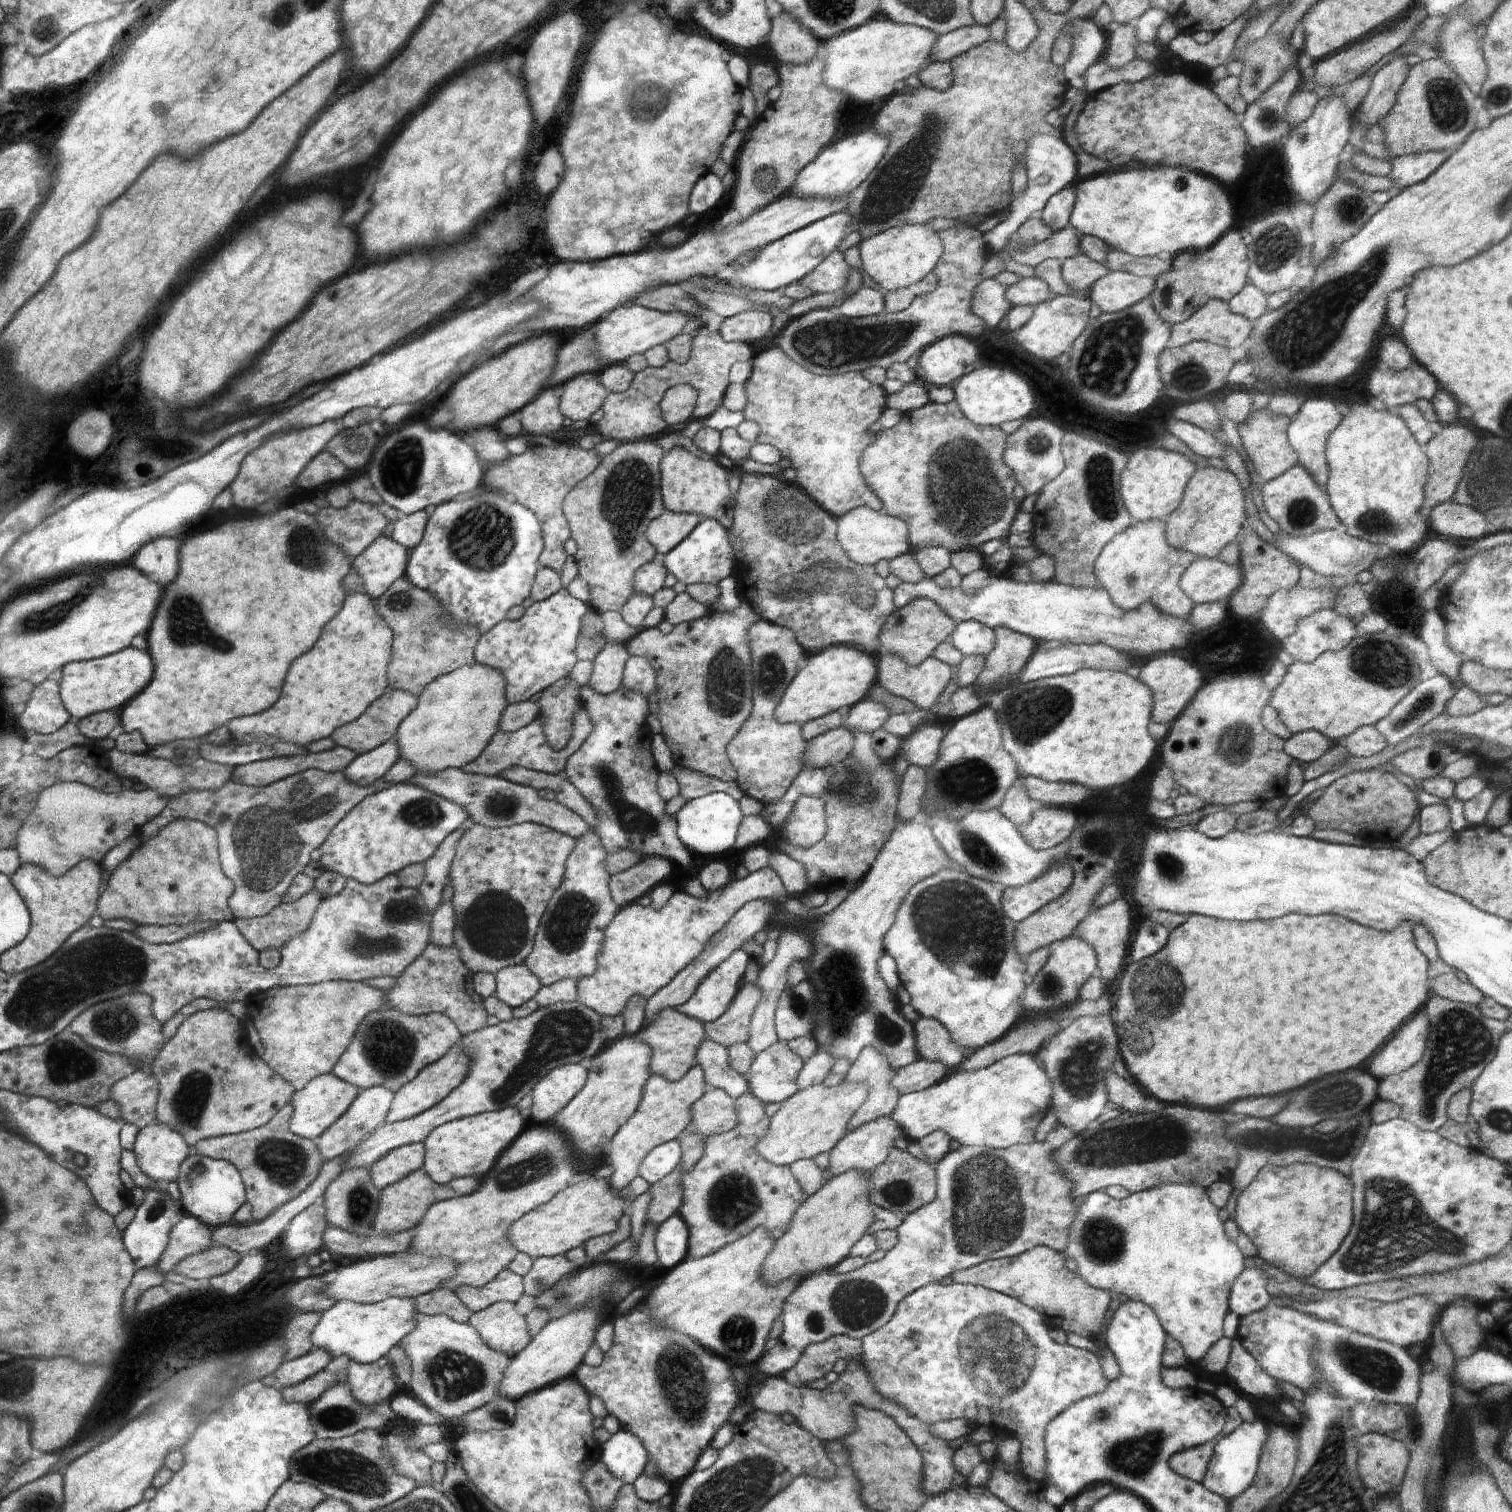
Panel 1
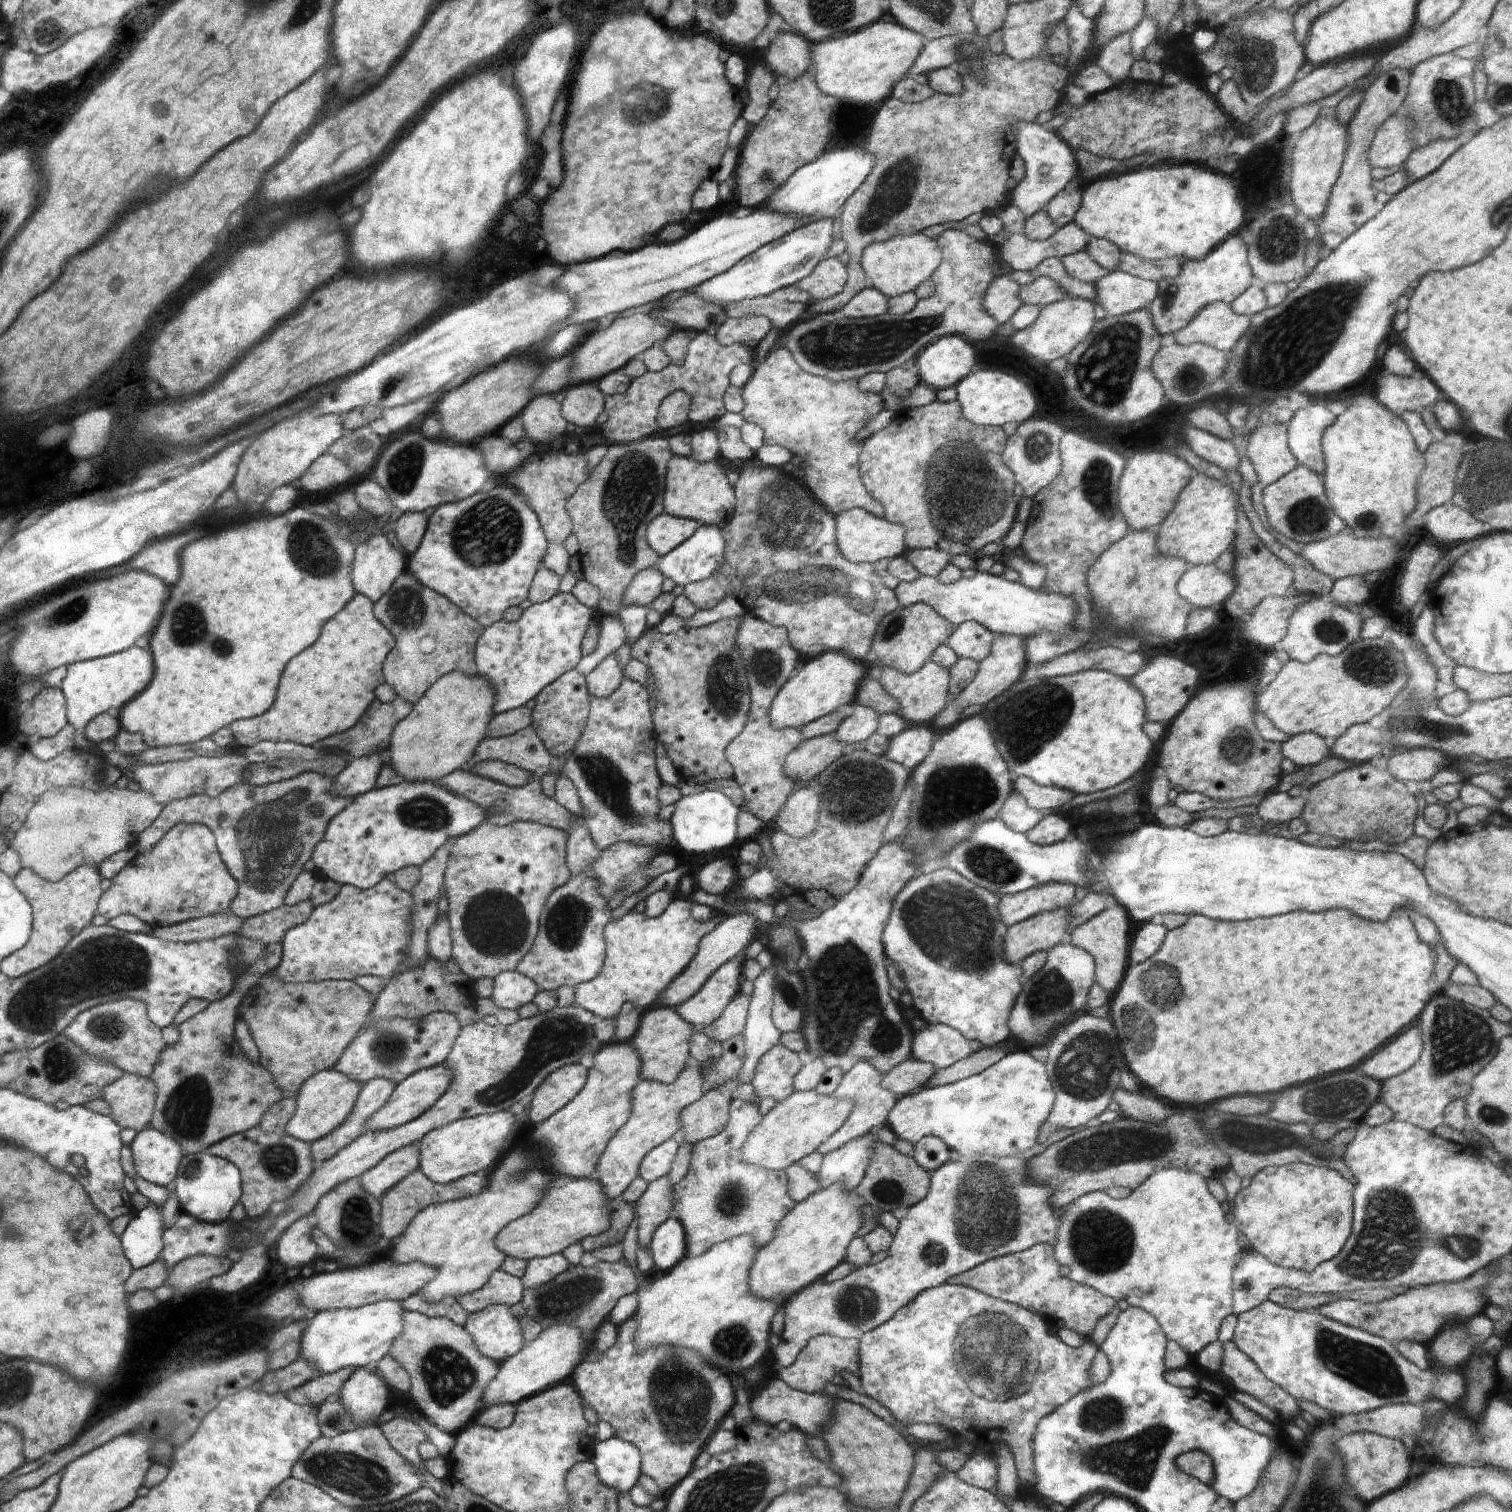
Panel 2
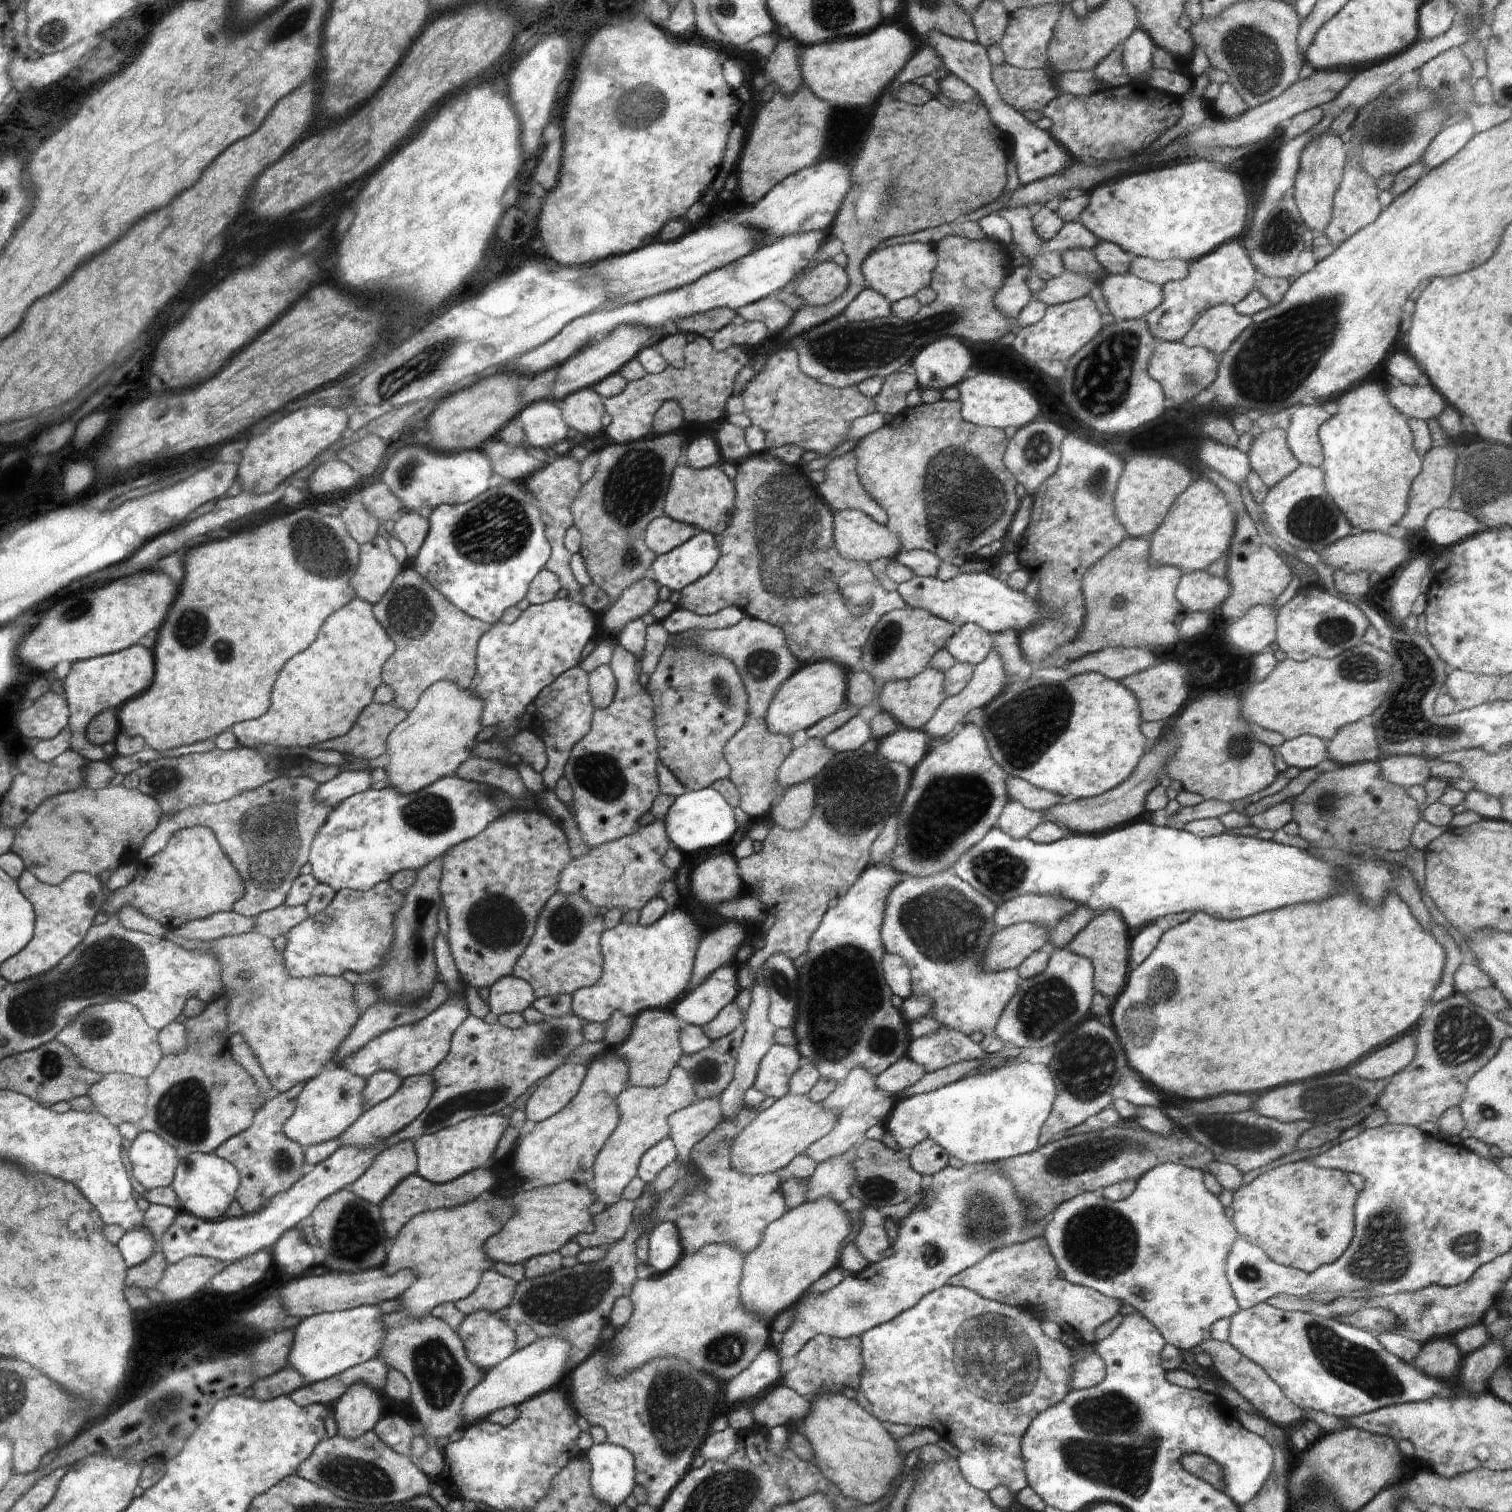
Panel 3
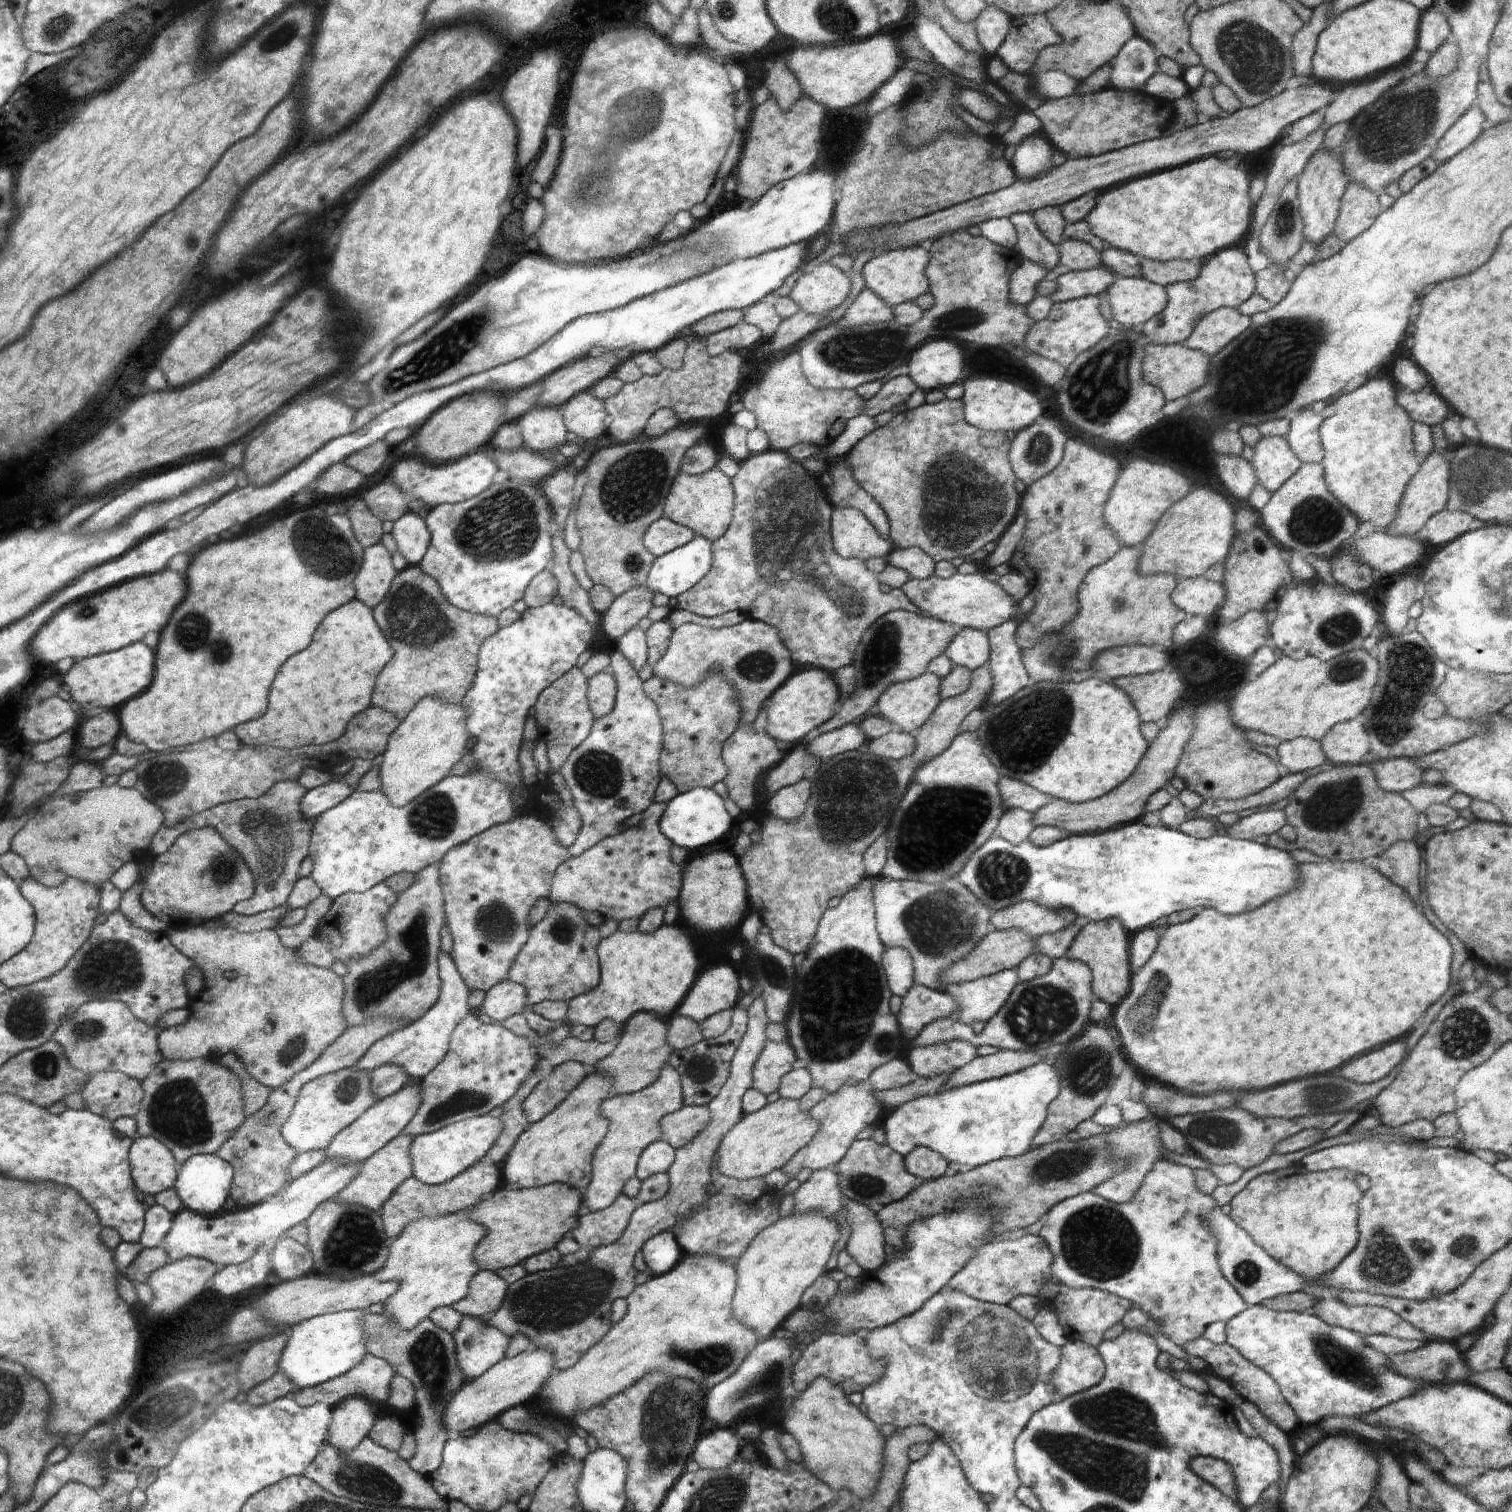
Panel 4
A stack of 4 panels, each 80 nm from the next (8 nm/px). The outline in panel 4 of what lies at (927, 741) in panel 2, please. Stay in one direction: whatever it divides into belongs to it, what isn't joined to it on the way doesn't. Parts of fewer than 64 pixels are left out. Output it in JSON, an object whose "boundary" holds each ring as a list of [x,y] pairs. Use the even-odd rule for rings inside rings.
{"boundary":[[[902,730],[890,731],[879,739],[868,740],[867,752],[872,752],[879,757],[887,759],[903,759],[910,756],[916,748],[917,740],[913,734]]]}

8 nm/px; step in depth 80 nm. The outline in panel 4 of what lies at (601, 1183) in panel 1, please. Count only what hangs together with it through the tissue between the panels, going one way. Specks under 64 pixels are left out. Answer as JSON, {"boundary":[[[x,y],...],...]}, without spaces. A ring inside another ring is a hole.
{"boundary":[[[550,1183],[541,1187],[505,1188],[471,1210],[468,1216],[487,1228],[487,1236],[475,1248],[475,1263],[484,1270],[498,1271],[526,1262],[532,1255],[558,1247],[559,1240],[578,1227],[582,1196],[576,1187]]]}

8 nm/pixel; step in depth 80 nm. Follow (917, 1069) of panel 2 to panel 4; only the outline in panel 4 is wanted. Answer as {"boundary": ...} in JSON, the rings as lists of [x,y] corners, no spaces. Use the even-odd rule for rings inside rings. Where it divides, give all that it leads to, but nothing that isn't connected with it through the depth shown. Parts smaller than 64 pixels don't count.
{"boundary":[[[901,1057],[876,1068],[866,1082],[874,1092],[877,1092],[906,1086],[918,1077],[909,1065],[908,1060]]]}

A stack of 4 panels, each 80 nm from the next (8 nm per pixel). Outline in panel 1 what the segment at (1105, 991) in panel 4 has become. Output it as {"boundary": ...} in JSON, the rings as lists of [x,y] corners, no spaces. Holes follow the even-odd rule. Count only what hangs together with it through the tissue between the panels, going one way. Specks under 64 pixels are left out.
{"boundary":[[[1119,894],[1114,902],[1109,902],[1092,910],[1086,918],[1080,921],[1074,931],[1074,934],[1091,944],[1095,949],[1098,956],[1097,973],[1106,985],[1117,978],[1116,972],[1120,968],[1122,954],[1126,954],[1126,942],[1128,942],[1130,922],[1132,922],[1131,904],[1132,902],[1126,896]]]}

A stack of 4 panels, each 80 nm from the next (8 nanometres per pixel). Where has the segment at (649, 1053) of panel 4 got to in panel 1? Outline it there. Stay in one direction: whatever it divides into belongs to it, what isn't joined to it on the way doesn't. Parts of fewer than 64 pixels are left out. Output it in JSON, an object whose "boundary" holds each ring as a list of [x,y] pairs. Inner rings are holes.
{"boundary":[[[673,1008],[661,1010],[654,1022],[646,1024],[638,1036],[653,1048],[652,1073],[677,1081],[697,1064],[697,1052],[707,1038],[706,1024],[696,1017],[685,1015]]]}

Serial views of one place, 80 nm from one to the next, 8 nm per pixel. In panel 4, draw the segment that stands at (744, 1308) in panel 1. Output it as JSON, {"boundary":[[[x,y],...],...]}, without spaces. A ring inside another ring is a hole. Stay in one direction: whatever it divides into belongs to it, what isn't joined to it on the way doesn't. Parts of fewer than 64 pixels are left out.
{"boundary":[[[687,1254],[672,1270],[635,1284],[632,1294],[626,1297],[629,1308],[624,1318],[598,1344],[589,1348],[578,1363],[549,1376],[536,1398],[538,1404],[554,1412],[558,1418],[572,1420],[578,1412],[605,1403],[612,1395],[634,1386],[644,1375],[654,1371],[693,1380],[708,1390],[722,1383],[739,1370],[747,1356],[762,1342],[759,1333],[736,1320],[732,1303],[737,1286],[738,1270],[724,1258],[713,1254]]]}

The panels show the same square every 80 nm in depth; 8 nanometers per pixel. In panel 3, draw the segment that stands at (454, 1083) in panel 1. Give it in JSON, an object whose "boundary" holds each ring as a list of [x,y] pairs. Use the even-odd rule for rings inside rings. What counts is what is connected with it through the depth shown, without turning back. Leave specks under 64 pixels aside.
{"boundary":[[[431,1072],[425,1075],[414,1075],[406,1077],[402,1080],[399,1090],[391,1096],[390,1099],[383,1100],[375,1107],[364,1111],[342,1135],[339,1136],[341,1146],[344,1145],[358,1145],[359,1147],[367,1147],[370,1145],[383,1145],[383,1140],[387,1139],[395,1132],[402,1131],[408,1124],[414,1122],[422,1112],[430,1104],[433,1095],[437,1090],[435,1078]]]}

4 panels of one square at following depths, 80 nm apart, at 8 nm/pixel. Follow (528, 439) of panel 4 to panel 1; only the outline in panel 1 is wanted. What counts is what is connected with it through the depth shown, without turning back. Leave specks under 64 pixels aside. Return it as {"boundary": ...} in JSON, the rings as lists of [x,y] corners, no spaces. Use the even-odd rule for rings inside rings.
{"boundary":[[[550,386],[542,391],[530,403],[520,410],[521,423],[527,434],[550,434],[556,432],[562,422],[564,415],[558,410],[558,396]]]}

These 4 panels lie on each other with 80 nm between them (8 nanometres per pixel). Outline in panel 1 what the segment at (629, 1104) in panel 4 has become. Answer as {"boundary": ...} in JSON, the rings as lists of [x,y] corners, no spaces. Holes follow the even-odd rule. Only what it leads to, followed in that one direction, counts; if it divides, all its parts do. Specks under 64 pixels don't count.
{"boundary":[[[699,1064],[677,1081],[668,1080],[665,1076],[656,1073],[651,1074],[645,1085],[642,1104],[628,1122],[616,1131],[610,1145],[606,1147],[606,1154],[603,1155],[606,1164],[610,1163],[615,1168],[615,1174],[608,1180],[616,1188],[622,1189],[628,1186],[639,1176],[639,1168],[651,1151],[682,1135],[682,1132],[692,1123],[692,1108],[702,1098],[705,1085],[706,1073]]]}

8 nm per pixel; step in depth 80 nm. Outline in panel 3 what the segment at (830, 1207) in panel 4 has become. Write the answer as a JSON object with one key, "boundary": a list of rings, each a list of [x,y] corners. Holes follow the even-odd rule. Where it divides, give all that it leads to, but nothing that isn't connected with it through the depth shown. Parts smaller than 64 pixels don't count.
{"boundary":[[[854,1148],[828,1160],[819,1162],[814,1173],[808,1178],[809,1198],[831,1196],[842,1204],[851,1196],[850,1187],[855,1180]]]}

